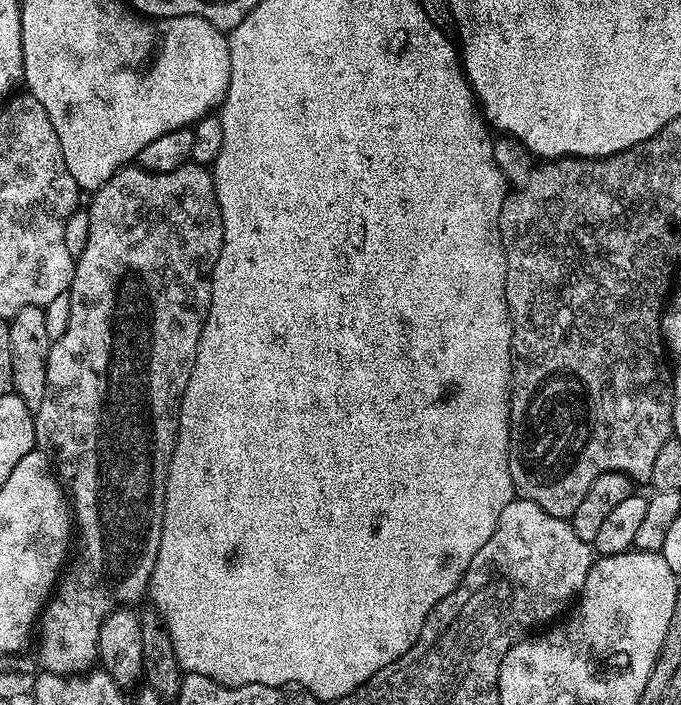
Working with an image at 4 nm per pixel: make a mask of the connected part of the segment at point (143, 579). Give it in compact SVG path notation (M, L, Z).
M189 162L169 172L147 172L139 166L125 166L115 172L101 188L95 189L93 196L96 197L93 198L92 205L87 205L86 208L90 218L90 234L86 238L82 254L75 257L76 272L72 275L72 287L67 291L70 298L70 324L66 326L66 334L62 334L62 338L51 341L46 366L48 389L44 391L42 402L34 412L36 443L48 457L61 485L66 489L70 497L70 512L74 517L74 551L38 621L40 660L44 663L43 667L63 677L67 677L73 670L97 663L100 627L105 616L117 606L135 605L135 600L143 592L145 595L149 589L164 525L165 461L176 449L176 434L180 430L180 398L184 395L188 379L194 370L200 335L204 329L204 321L208 319L210 284L206 279L206 269L219 256L224 241L220 207L216 201L216 181L213 173L199 164Z

